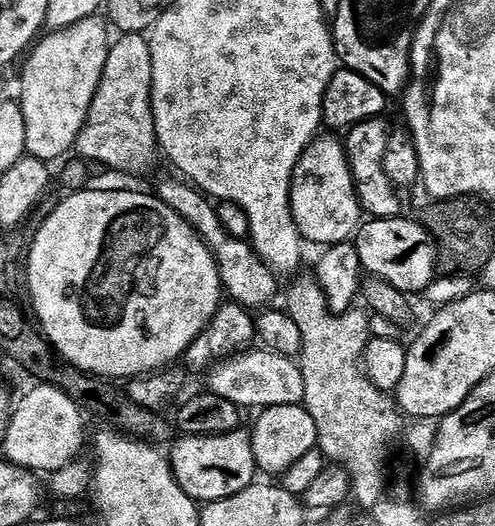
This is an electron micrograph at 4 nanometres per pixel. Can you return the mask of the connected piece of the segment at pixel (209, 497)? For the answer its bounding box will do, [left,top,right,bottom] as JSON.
[170,428,258,504]

